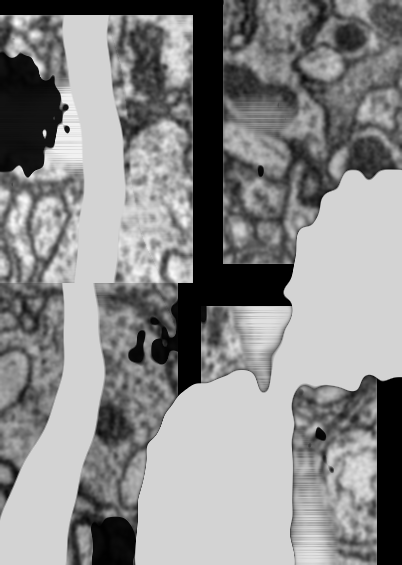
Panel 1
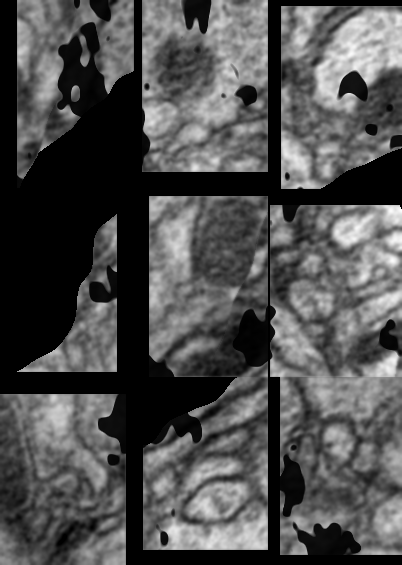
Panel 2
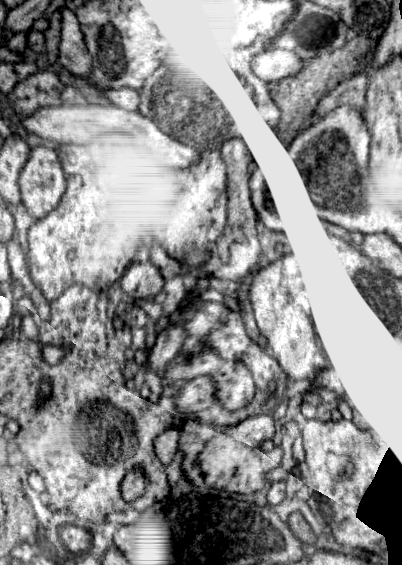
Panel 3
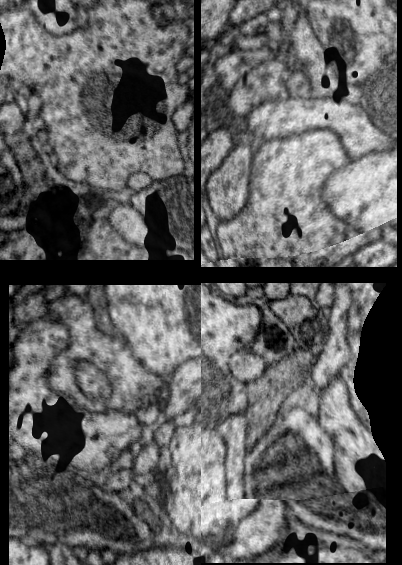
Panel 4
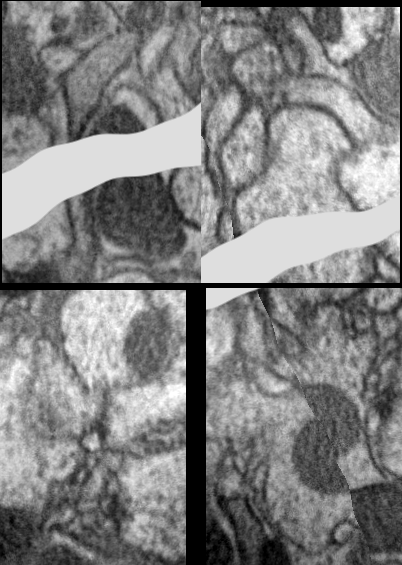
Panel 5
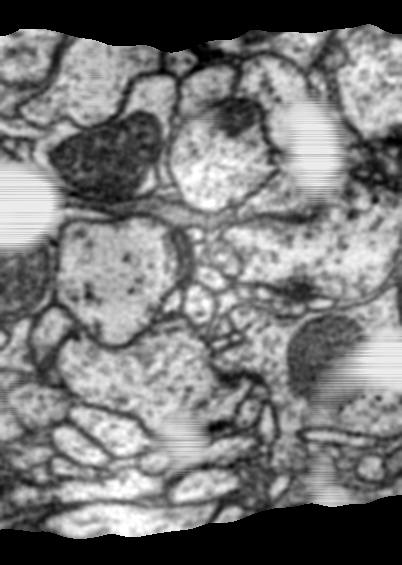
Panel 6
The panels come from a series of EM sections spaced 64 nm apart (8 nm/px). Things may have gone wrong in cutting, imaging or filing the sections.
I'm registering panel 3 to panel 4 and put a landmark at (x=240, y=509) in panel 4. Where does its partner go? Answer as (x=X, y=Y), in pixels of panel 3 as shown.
(x=216, y=230)

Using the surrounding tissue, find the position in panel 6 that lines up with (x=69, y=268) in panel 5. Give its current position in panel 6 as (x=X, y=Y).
(x=169, y=219)

